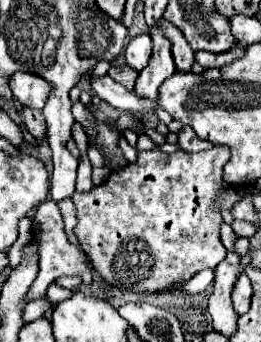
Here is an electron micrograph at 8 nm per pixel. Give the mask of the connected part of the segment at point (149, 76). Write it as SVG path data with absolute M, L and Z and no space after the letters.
M151 28L153 38L153 54L149 64L139 72L135 82L135 92L145 98L157 98L159 86L175 74L173 54L171 54L171 40L165 36L161 28Z

